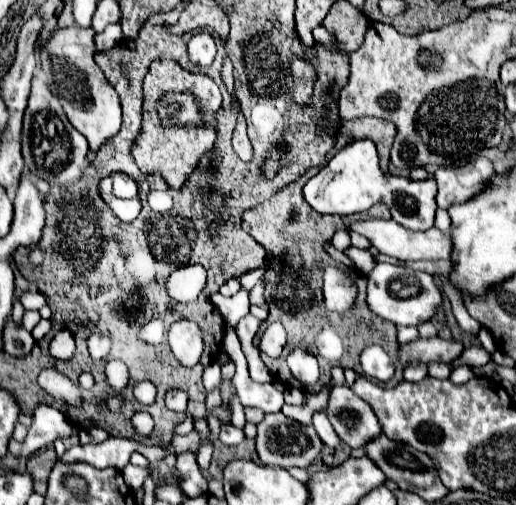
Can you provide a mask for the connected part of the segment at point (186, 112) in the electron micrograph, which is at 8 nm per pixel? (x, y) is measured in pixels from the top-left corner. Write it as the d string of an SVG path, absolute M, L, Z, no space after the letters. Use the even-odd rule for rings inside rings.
M168 93L164 99L157 105L160 119L166 119L164 108L167 103L179 103L179 111L176 114L176 125L202 125L204 123L204 114L198 111L198 103L190 93Z

